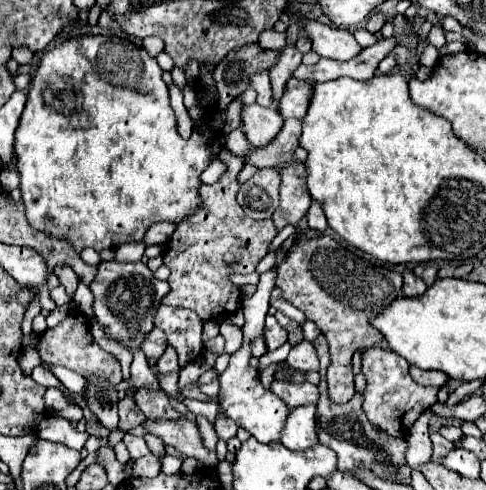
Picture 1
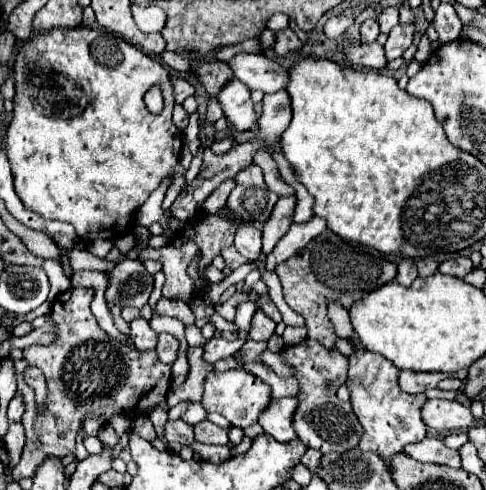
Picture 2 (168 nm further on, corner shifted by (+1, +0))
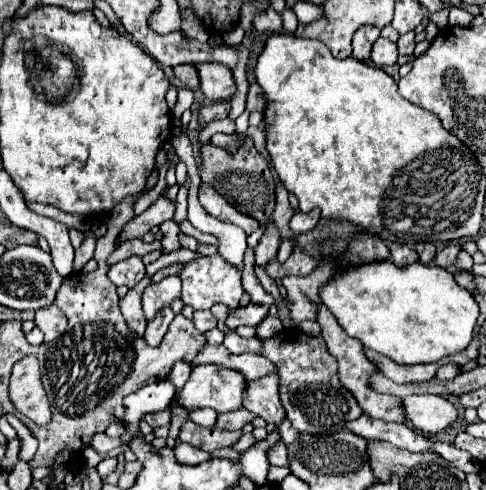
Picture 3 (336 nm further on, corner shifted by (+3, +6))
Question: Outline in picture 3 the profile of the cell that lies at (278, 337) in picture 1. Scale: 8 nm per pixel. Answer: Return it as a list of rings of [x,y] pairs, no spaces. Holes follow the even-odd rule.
[[[249,302],[247,306],[239,306],[239,308],[235,308],[235,310],[229,310],[229,316],[227,316],[227,320],[225,320],[225,326],[231,328],[231,330],[237,328],[237,326],[241,326],[241,324],[257,326],[267,314],[269,314],[269,306]]]

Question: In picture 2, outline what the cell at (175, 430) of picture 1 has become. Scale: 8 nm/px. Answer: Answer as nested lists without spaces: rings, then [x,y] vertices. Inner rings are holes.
[[[203,420],[203,422],[195,424],[193,432],[195,432],[195,440],[203,442],[203,444],[229,444],[227,430],[215,426],[209,420]]]

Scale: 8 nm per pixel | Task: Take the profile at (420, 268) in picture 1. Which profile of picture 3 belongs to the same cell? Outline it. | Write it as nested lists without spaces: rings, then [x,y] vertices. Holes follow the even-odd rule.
[[[415,244],[415,250],[417,250],[417,254],[419,254],[419,260],[423,262],[423,264],[431,264],[431,260],[433,260],[433,256],[435,256],[435,244]]]

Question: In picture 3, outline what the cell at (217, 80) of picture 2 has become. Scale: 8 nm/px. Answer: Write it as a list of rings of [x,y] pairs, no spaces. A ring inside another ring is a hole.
[[[181,64],[181,66],[175,66],[173,72],[175,72],[175,76],[177,76],[187,88],[191,88],[191,90],[197,90],[197,88],[199,88],[199,76],[197,76],[195,66],[191,66],[191,64]]]

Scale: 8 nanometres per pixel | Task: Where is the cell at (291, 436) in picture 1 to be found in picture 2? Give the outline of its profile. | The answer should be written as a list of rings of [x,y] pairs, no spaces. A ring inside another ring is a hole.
[[[297,398],[273,400],[269,408],[261,414],[259,424],[277,442],[289,442],[297,438],[293,430],[293,410],[297,410]]]

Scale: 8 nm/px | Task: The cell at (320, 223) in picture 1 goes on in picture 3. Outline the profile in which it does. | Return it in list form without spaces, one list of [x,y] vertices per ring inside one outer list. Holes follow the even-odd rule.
[[[251,78],[249,84],[249,92],[247,92],[247,110],[265,110],[265,98],[261,94],[261,88],[255,84],[255,80]]]

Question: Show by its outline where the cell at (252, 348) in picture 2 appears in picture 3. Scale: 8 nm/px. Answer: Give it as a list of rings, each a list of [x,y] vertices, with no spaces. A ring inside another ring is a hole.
[[[269,314],[269,316],[265,316],[265,320],[263,320],[263,322],[259,322],[259,324],[257,324],[257,338],[265,340],[265,338],[275,336],[275,334],[277,334],[277,332],[281,332],[281,330],[283,330],[283,326],[281,326],[279,318]]]

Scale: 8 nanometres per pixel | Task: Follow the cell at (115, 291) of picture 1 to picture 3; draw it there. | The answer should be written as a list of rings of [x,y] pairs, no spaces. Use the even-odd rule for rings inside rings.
[[[131,256],[123,262],[117,262],[115,266],[109,268],[107,272],[109,280],[115,284],[115,286],[127,286],[127,288],[133,288],[143,276],[145,276],[145,264],[141,262],[139,256]]]

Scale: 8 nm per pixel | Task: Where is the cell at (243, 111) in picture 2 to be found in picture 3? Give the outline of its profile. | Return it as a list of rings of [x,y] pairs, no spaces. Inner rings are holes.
[[[195,64],[199,72],[199,82],[201,82],[201,92],[205,98],[221,102],[221,100],[231,100],[235,94],[235,82],[233,74],[225,64]]]

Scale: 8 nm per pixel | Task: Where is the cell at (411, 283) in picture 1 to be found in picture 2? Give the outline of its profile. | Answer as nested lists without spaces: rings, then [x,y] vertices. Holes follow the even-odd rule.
[[[403,260],[399,262],[399,274],[397,274],[397,282],[401,286],[411,286],[411,282],[417,278],[417,266],[413,264],[413,260]]]

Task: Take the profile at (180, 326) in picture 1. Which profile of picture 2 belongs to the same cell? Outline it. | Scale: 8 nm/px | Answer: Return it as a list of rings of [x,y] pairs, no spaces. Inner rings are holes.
[[[161,298],[161,300],[157,302],[155,310],[157,310],[159,314],[167,314],[167,316],[179,318],[185,326],[195,324],[195,314],[193,314],[193,310],[191,310],[185,302],[181,302],[181,300],[167,300],[167,298]]]

